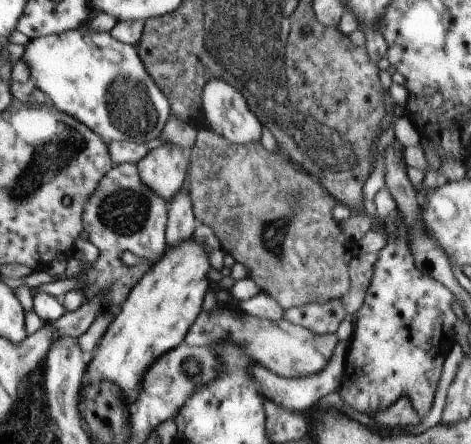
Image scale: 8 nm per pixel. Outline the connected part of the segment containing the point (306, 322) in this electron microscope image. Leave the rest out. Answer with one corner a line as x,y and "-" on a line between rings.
342,296
326,301
322,305
308,302
306,305
292,306
284,310
283,319
309,329
312,333
318,333
318,335
335,333
347,315
344,303
340,299

